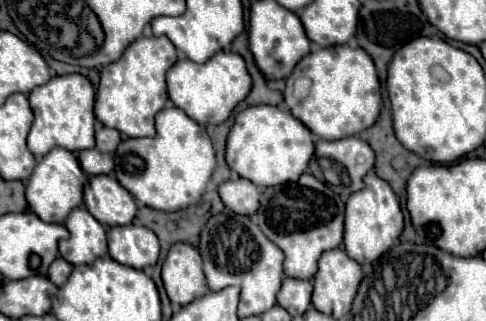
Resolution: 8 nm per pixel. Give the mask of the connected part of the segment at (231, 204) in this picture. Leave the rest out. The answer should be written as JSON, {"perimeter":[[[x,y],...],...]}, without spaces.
{"perimeter":[[[245,178],[223,182],[219,186],[219,196],[223,204],[235,214],[251,216],[259,208],[259,188]]]}

